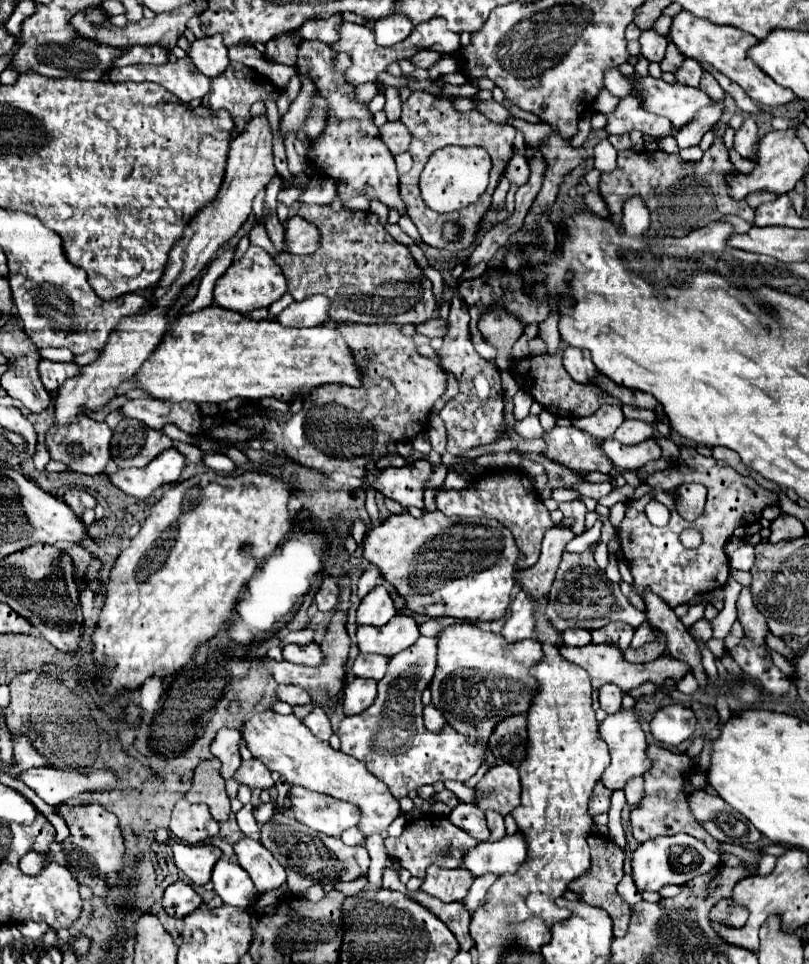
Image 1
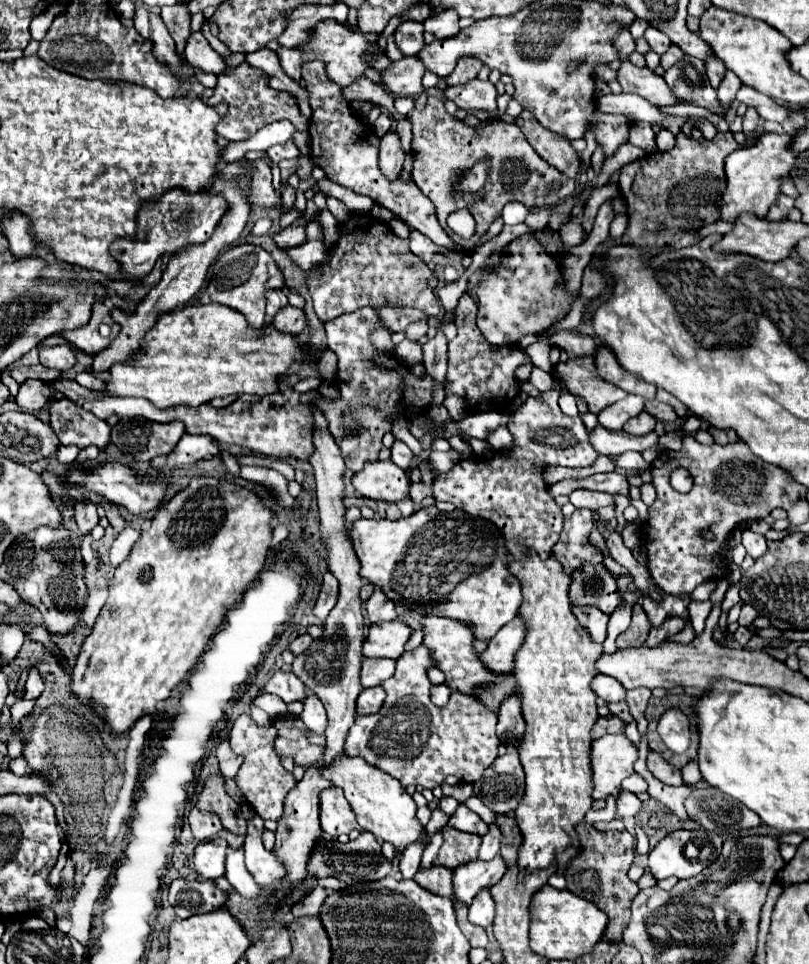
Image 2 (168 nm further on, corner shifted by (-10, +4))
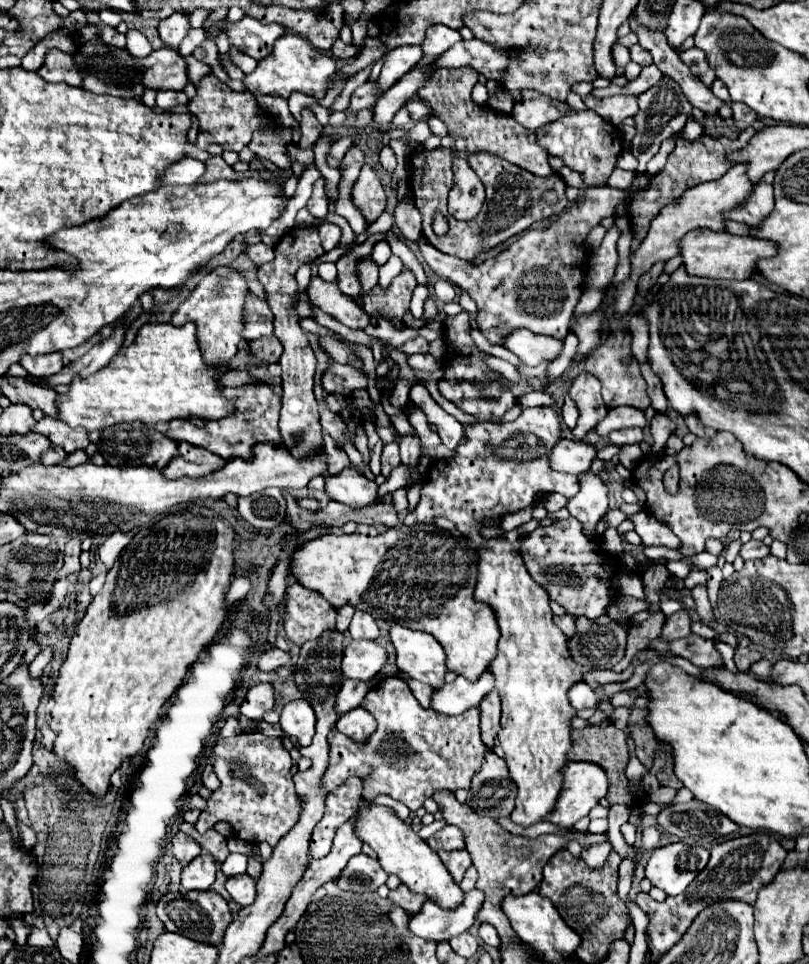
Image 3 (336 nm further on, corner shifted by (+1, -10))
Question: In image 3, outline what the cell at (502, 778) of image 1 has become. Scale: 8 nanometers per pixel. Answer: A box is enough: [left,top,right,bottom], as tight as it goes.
[467,747,517,817]

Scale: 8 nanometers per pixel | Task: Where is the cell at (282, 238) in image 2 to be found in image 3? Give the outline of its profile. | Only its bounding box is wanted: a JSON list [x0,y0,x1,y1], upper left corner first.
[245,243,273,265]

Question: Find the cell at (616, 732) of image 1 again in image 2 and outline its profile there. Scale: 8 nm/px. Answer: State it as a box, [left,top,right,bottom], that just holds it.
[592,735,638,799]

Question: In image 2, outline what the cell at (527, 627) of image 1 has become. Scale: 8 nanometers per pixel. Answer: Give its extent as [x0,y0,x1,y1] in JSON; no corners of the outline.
[482,613,526,673]

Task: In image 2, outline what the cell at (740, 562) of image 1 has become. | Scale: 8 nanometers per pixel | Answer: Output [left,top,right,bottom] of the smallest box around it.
[742,529,766,559]

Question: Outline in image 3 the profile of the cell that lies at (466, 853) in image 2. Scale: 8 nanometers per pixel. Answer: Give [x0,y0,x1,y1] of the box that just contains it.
[439,849,471,885]

